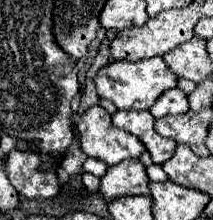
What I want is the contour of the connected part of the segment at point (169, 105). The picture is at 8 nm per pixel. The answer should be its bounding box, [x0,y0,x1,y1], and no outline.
[150,88,190,118]

